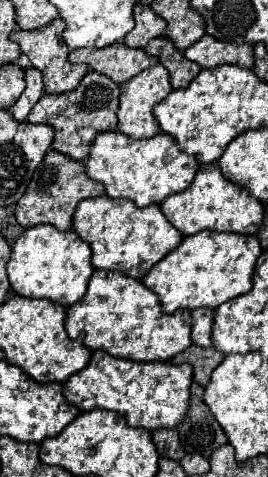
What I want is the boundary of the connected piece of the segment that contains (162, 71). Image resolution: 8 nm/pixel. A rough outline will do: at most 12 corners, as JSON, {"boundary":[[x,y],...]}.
{"boundary":[[156,63],[122,83],[118,131],[146,139],[160,131],[158,105],[172,91]]}

